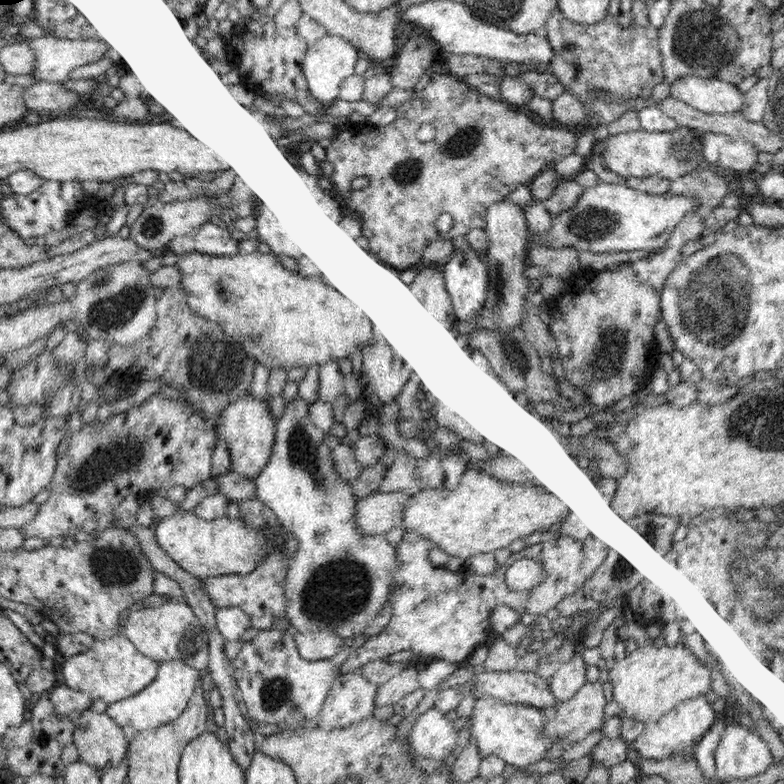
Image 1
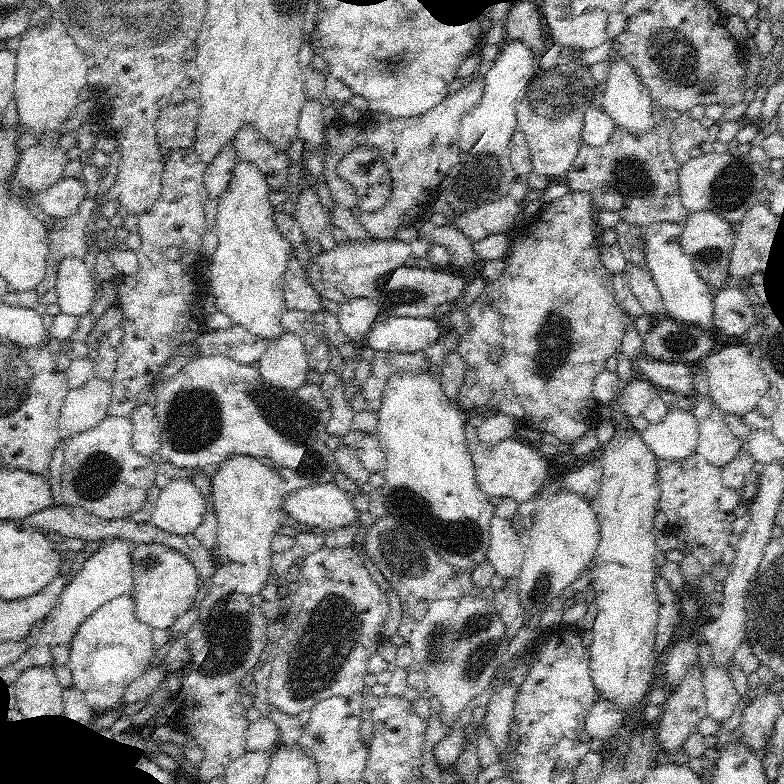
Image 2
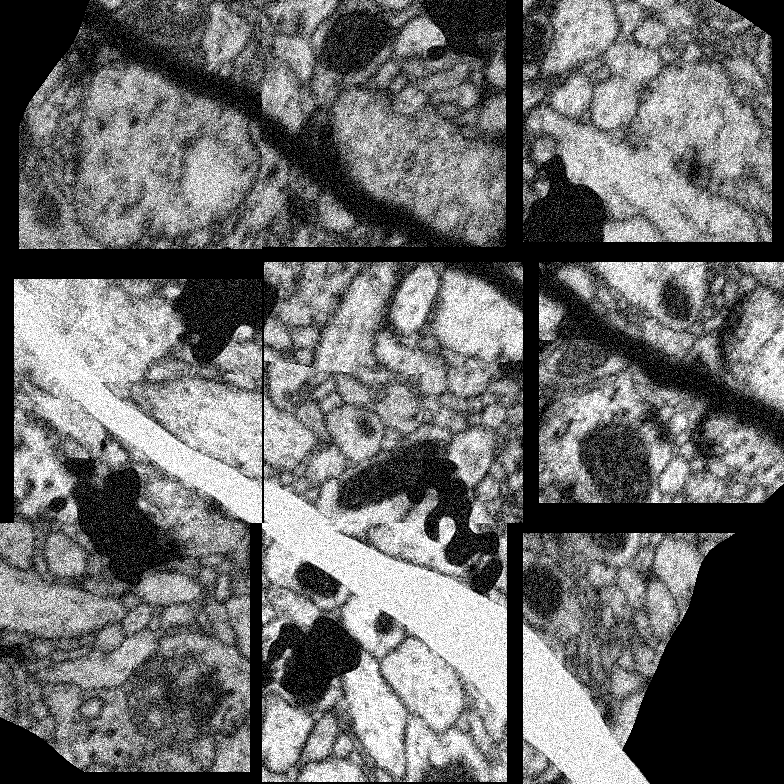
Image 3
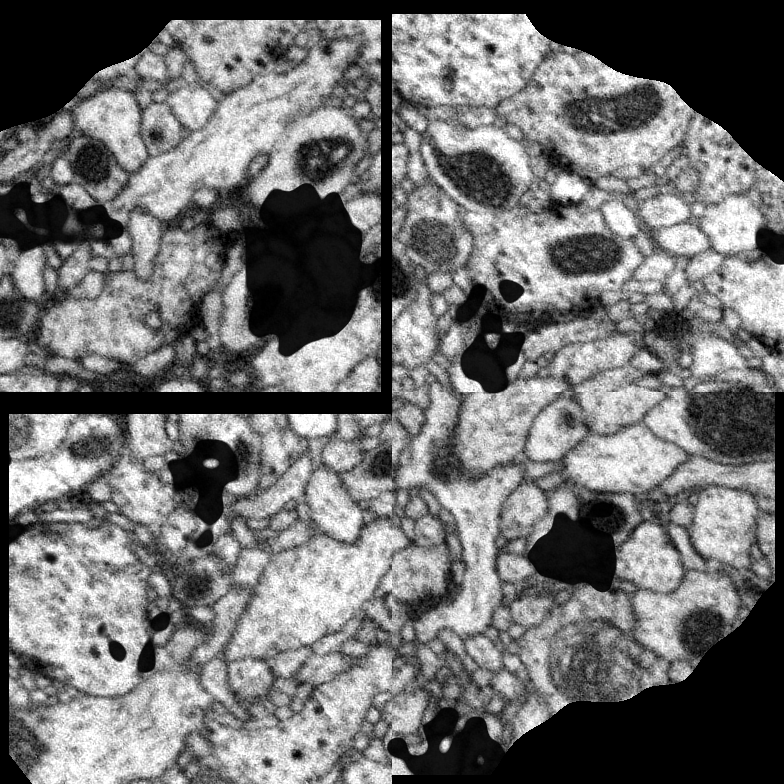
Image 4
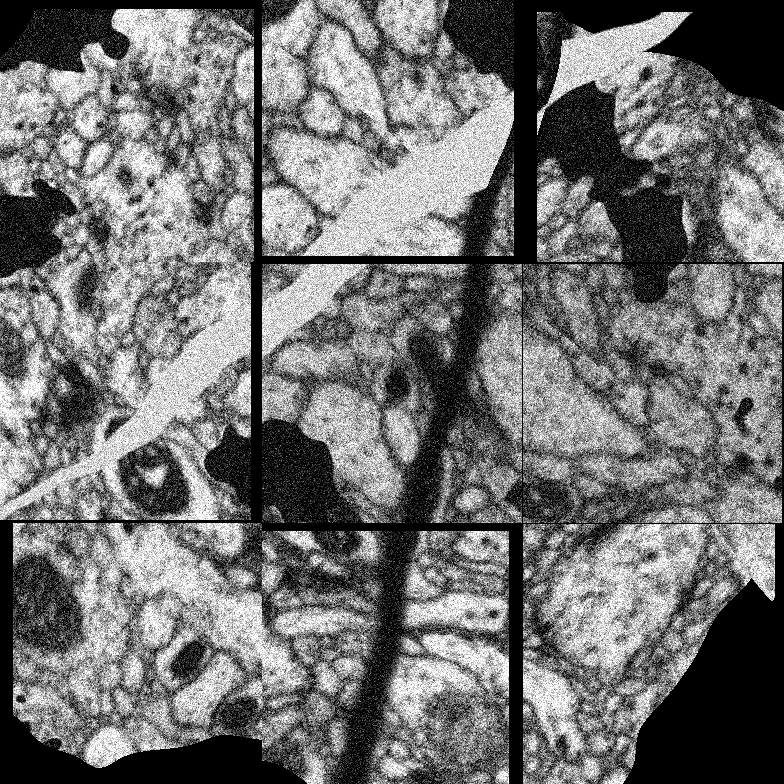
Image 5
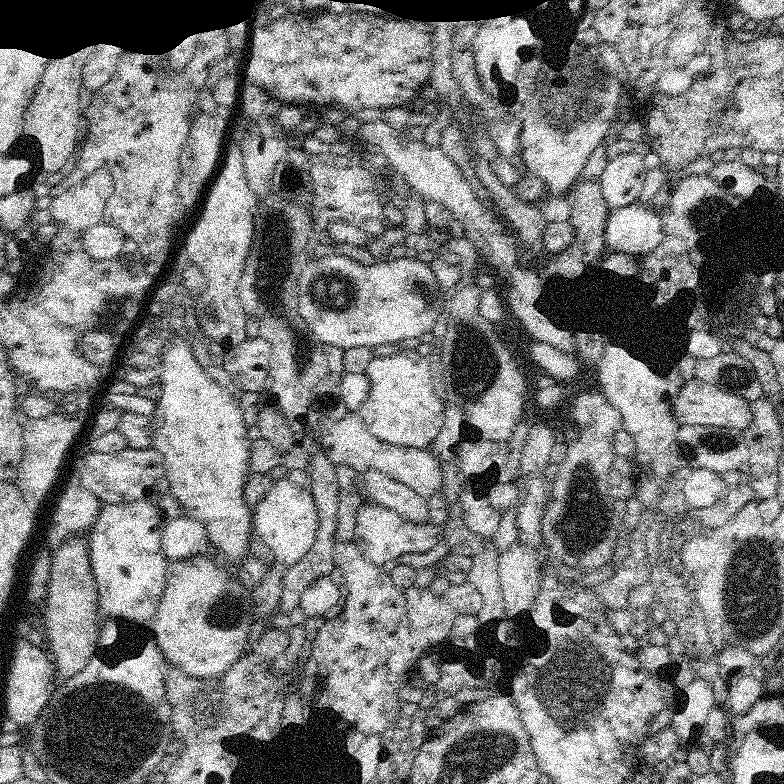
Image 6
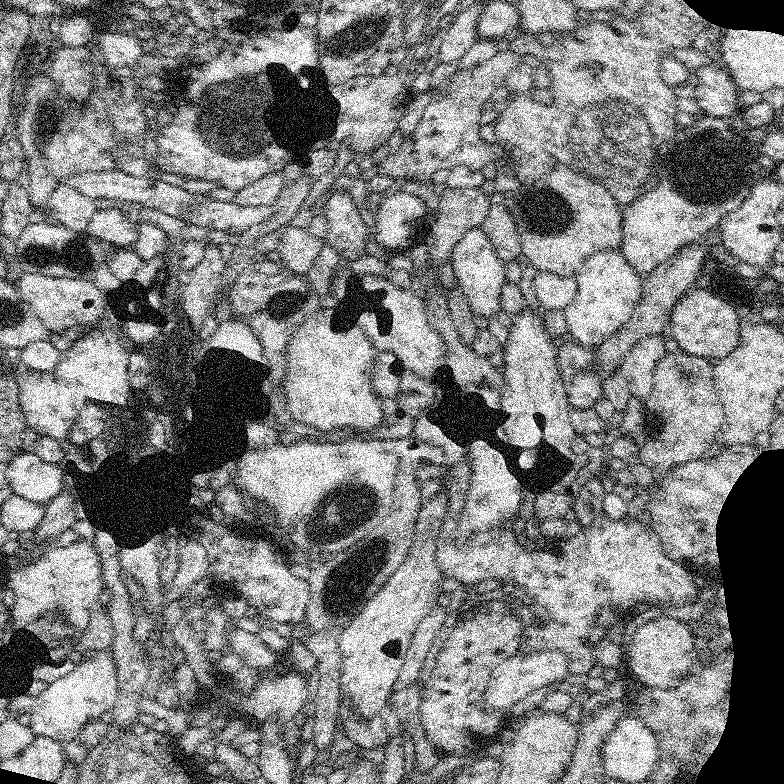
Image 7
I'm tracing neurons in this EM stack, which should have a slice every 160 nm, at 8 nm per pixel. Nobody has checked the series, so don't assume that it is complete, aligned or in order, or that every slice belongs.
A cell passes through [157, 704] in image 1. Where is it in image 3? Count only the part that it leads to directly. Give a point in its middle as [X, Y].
[377, 714]

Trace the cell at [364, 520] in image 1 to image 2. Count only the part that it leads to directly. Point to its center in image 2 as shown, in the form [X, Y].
[283, 363]

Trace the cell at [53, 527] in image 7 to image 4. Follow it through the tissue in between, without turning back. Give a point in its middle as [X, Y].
[188, 267]

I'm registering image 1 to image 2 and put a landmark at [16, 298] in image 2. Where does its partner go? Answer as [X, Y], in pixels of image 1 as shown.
[477, 736]

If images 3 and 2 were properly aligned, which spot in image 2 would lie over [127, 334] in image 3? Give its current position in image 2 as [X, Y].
[260, 71]

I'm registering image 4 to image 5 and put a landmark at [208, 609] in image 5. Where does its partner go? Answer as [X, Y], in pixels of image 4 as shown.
[191, 159]

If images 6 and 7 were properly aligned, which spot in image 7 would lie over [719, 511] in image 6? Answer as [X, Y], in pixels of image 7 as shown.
[63, 188]

